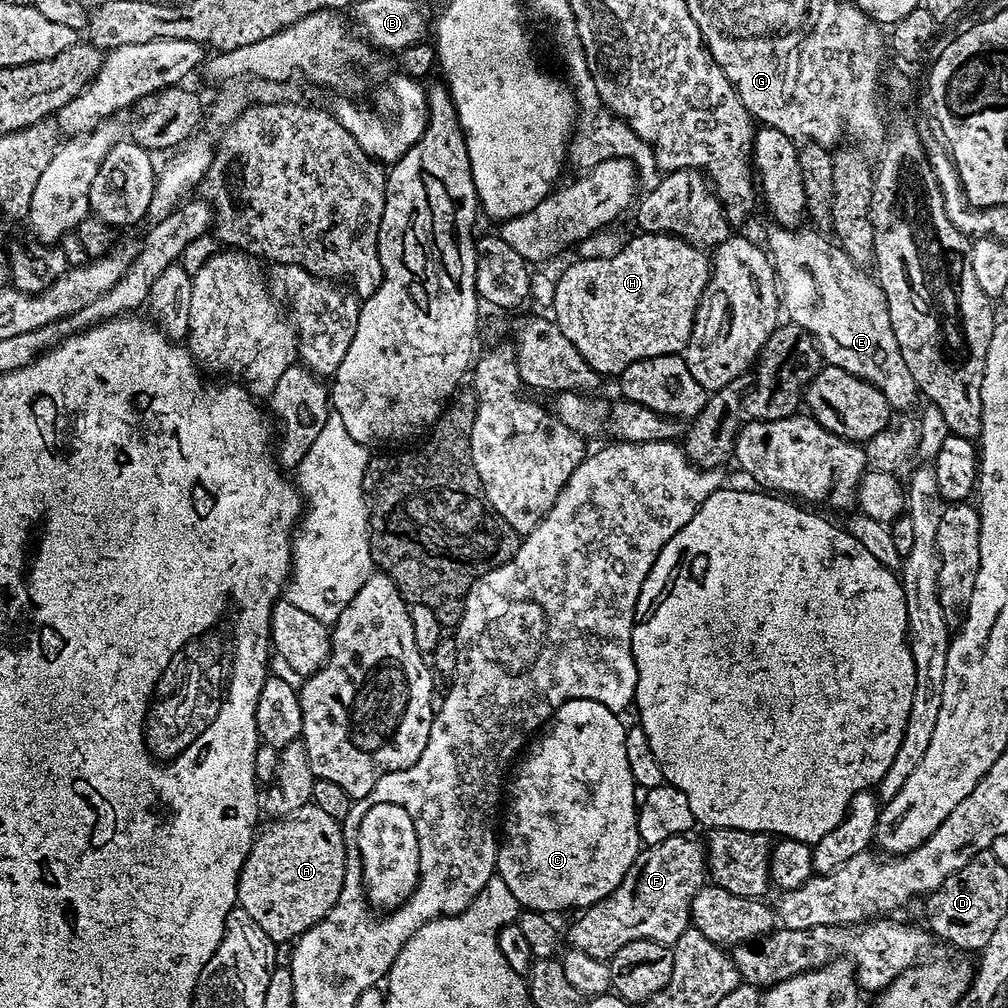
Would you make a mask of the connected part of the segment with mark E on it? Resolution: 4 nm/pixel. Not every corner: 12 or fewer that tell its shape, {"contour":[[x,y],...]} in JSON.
{"contour":[[773,227],[787,319],[882,390],[918,389],[883,290],[811,227]]}

